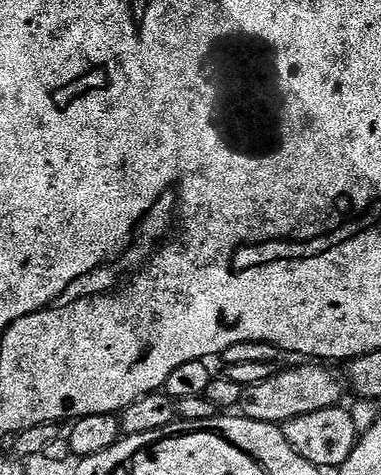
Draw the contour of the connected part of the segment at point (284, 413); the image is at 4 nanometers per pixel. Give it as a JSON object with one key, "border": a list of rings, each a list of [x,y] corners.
{"border":[[[306,361],[303,364],[303,367],[290,367],[279,375],[278,372],[272,373],[264,381],[245,388],[240,404],[241,414],[252,421],[281,425],[301,415],[320,413],[320,409],[339,406],[343,402],[343,380],[341,378],[338,380],[326,368],[329,366],[319,365],[314,361]]]}

